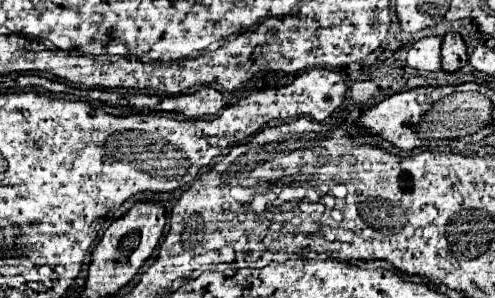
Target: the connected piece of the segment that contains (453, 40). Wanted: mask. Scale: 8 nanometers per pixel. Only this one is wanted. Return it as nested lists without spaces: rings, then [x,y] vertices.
[[[448,32],[442,38],[442,70],[446,72],[460,70],[466,64],[466,60],[468,60],[468,54],[466,54],[466,44],[462,36],[456,32]]]

